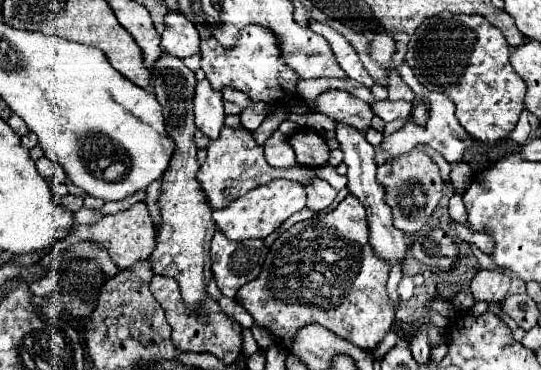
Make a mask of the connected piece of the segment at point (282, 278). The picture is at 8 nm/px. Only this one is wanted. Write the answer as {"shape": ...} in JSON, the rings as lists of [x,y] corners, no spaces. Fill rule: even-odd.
{"shape":[[[349,196],[349,202],[341,202],[333,212],[299,222],[285,230],[281,238],[273,242],[263,264],[263,272],[253,282],[247,282],[237,296],[241,298],[243,308],[255,318],[255,324],[265,328],[285,352],[291,350],[297,330],[307,324],[321,324],[339,338],[345,338],[363,350],[373,350],[389,332],[395,316],[395,304],[389,300],[385,288],[387,278],[387,262],[383,262],[369,244],[365,208],[355,196]]]}

